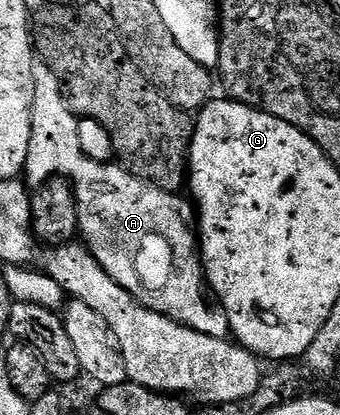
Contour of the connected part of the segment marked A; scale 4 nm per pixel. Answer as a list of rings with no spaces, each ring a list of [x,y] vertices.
[[[38,63],[32,71],[32,83],[32,135],[28,143],[25,180],[37,187],[53,177],[64,177],[73,185],[78,200],[78,231],[81,240],[96,263],[100,263],[108,276],[116,279],[116,283],[127,289],[140,304],[162,317],[171,317],[173,321],[192,331],[212,335],[212,339],[229,338],[230,323],[225,309],[217,304],[210,305],[208,282],[204,276],[204,262],[196,232],[196,213],[191,202],[181,201],[181,196],[132,175],[117,163],[93,161],[91,157],[84,155],[80,147],[79,118],[70,109],[61,79],[46,65]]]

